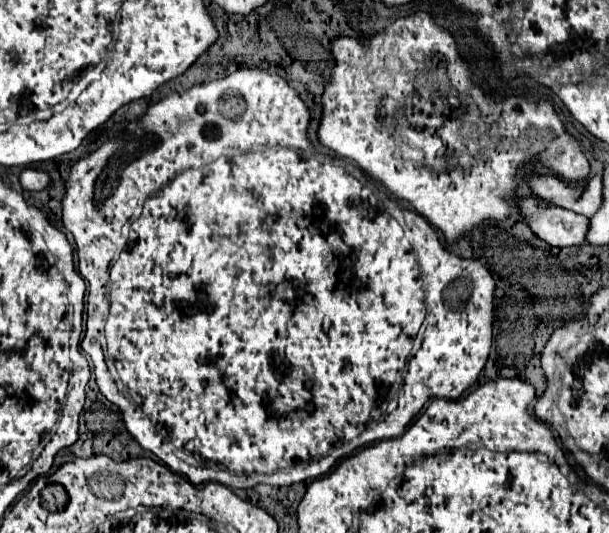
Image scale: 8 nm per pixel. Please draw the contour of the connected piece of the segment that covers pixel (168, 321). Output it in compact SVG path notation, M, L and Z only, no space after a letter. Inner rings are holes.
M239 69L229 77L195 85L185 93L169 93L151 105L143 117L125 127L127 139L107 141L87 157L81 157L71 167L65 183L61 221L75 239L79 271L89 287L87 331L81 349L93 361L97 387L107 401L119 407L129 435L193 485L215 481L233 489L251 489L259 483L283 487L317 479L357 447L399 437L409 425L409 419L423 409L425 401L433 397L457 399L477 381L491 351L493 325L487 325L487 329L479 325L479 321L495 319L495 279L491 271L475 259L457 257L439 241L435 229L421 215L387 199L383 191L371 181L361 179L357 171L351 175L341 161L319 155L307 137L309 121L309 107L283 77L261 69ZM145 135L151 135L153 145L143 147L141 153L135 153L135 159L129 159L121 167L111 193L99 203L95 199L95 183L109 159L123 151L129 141L149 139ZM397 211L401 211L403 219L395 217ZM460 277L461 285L455 285L454 280ZM419 332L423 341L425 332L425 345L407 359L417 349L413 347ZM107 359L113 361L119 383L113 379Z

